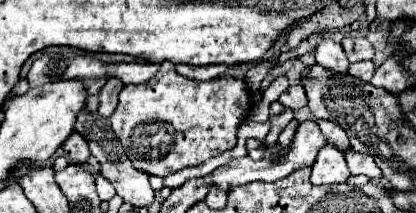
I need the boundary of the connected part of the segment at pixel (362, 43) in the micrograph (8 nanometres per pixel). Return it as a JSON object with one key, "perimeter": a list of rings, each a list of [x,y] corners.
{"perimeter":[[[345,36],[341,40],[341,46],[351,62],[361,62],[361,60],[373,60],[373,46],[365,36]]]}

